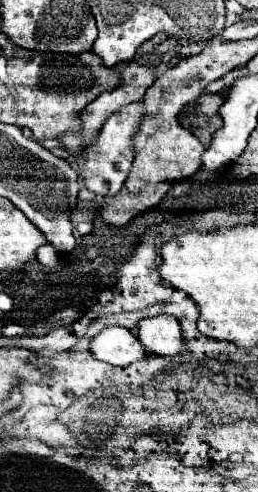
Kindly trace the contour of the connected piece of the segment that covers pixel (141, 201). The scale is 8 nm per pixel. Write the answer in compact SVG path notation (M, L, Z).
M169 183L149 185L139 195L127 195L127 191L121 189L115 197L103 201L103 205L99 209L99 215L101 215L101 219L105 223L115 225L115 227L121 227L121 225L129 223L135 215L157 207L169 187L171 187Z

